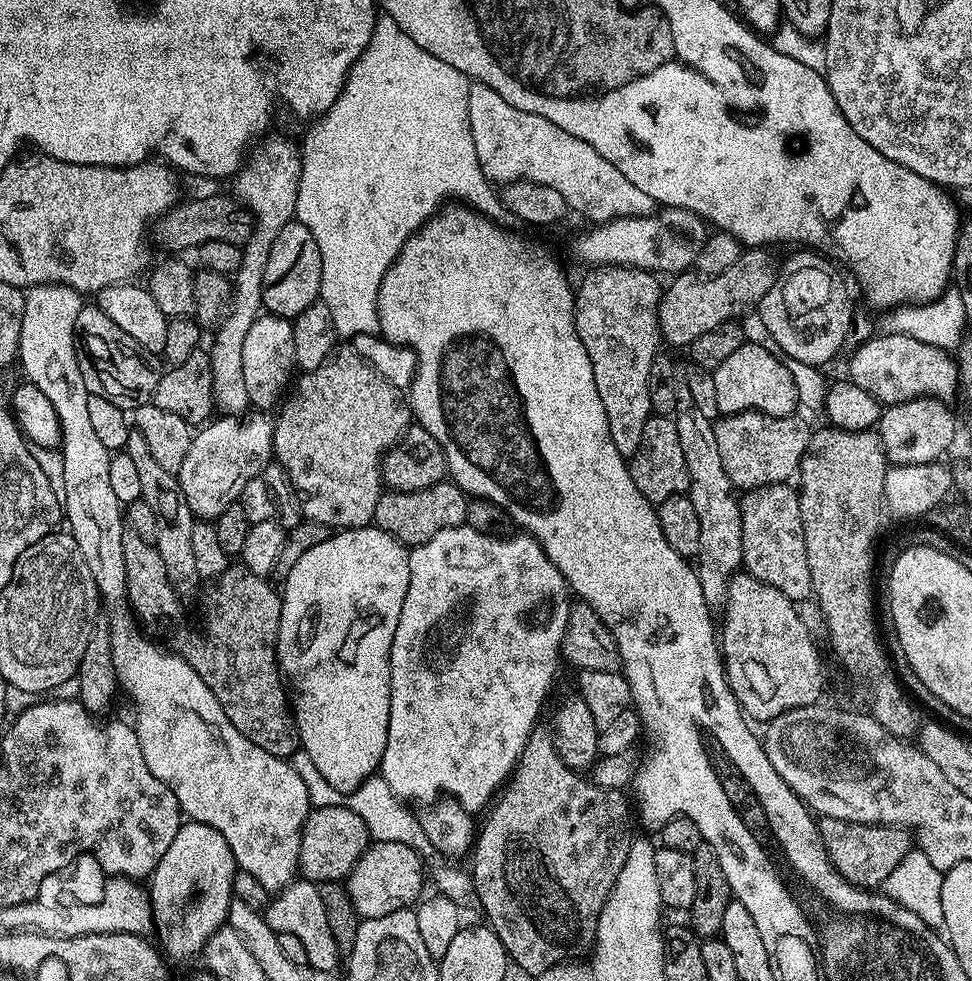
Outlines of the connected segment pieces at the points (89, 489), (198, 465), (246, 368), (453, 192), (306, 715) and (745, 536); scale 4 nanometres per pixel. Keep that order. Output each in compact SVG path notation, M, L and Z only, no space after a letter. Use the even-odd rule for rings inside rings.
M38 284L34 288L27 289L24 297L24 313L22 314L22 334L20 335L20 351L18 353L18 364L24 367L27 383L38 386L38 390L42 390L42 394L46 394L46 398L50 398L50 406L54 406L54 414L58 414L58 422L60 423L60 443L62 445L62 453L64 455L63 463L63 479L66 481L66 502L62 507L63 515L66 517L67 531L71 532L74 542L78 542L78 550L82 550L82 558L86 558L86 566L90 566L90 575L94 577L96 589L100 591L100 596L103 605L106 607L106 619L108 629L112 631L112 657L114 658L114 666L116 667L116 679L119 687L126 695L132 699L132 704L136 707L136 720L134 719L134 727L138 734L138 742L142 746L142 758L146 762L146 766L150 766L150 774L154 774L154 778L158 778L158 782L166 782L166 786L170 786L170 790L174 794L174 798L178 798L180 803L180 811L189 821L205 824L210 826L213 832L222 834L222 838L226 838L226 844L230 846L230 850L236 859L236 867L239 870L245 871L256 878L258 882L265 887L270 894L281 892L282 889L288 887L293 880L297 879L300 870L300 839L302 838L302 830L304 823L310 811L310 803L308 804L308 784L291 768L287 759L275 756L274 754L266 754L266 750L262 750L262 746L254 746L254 742L250 742L250 738L246 738L234 726L234 722L230 722L230 718L226 718L226 710L222 706L222 702L218 702L218 698L214 698L214 690L210 690L210 686L206 686L206 682L202 682L202 678L198 674L198 670L194 670L194 666L190 666L190 662L180 655L179 651L168 648L163 648L160 644L155 644L148 636L143 636L139 632L138 621L128 603L128 587L126 586L126 557L122 555L122 534L126 527L126 512L118 502L118 498L114 498L114 490L110 486L110 450L106 446L102 446L102 441L98 439L96 432L90 423L90 413L88 413L86 402L90 395L86 382L82 378L82 370L78 366L78 358L76 357L76 323L78 322L78 314L86 306L81 293L75 292L73 288L67 288L65 284Z
M224 414L219 418L205 423L193 435L190 451L178 473L182 494L186 494L193 517L204 522L215 521L216 516L226 510L226 506L237 503L242 490L246 490L246 482L257 476L274 456L274 420L271 415L248 414L241 418Z
M263 313L251 324L249 333L246 334L242 348L242 372L245 375L249 405L253 409L271 411L270 408L281 401L284 386L293 379L292 372L295 372L297 365L292 325L291 321L282 319L281 316Z
M380 14L377 15L376 29L366 50L353 62L348 77L344 80L344 88L338 94L334 106L325 110L324 115L311 125L311 127L313 126L312 133L305 138L304 144L302 143L300 185L298 186L298 206L295 219L299 220L302 226L306 226L310 230L310 234L314 234L314 242L318 242L318 250L322 254L322 282L320 283L319 299L324 304L332 304L330 315L336 327L337 337L372 335L375 337L379 333L378 292L385 274L390 270L390 266L396 261L401 250L404 249L406 241L416 235L416 231L449 202L463 202L467 207L479 212L481 216L497 222L503 221L503 216L506 216L503 199L498 195L497 189L493 187L489 179L484 176L483 170L479 166L478 154L475 153L467 110L469 85L468 77L463 76L458 70L454 70L454 66L450 66L450 62L422 50L422 46L418 46L418 42L414 42L414 38L410 38L410 34L406 34L406 30L402 30L402 26L398 26L398 22L394 22L394 18Z
M349 528L330 534L324 542L306 551L306 554L294 564L289 576L282 581L282 618L278 626L276 658L282 665L287 687L292 691L290 704L294 709L296 729L300 732L303 751L308 751L308 760L316 767L321 781L334 786L341 794L353 792L366 777L373 775L379 769L382 754L386 750L386 734L390 722L390 646L394 642L394 630L398 630L398 618L402 618L402 602L406 602L406 590L410 586L408 554L409 549L405 545L381 528Z
M791 483L768 484L743 493L740 500L743 571L772 586L793 602L812 596L810 566L806 562L806 542L802 530L800 493Z

